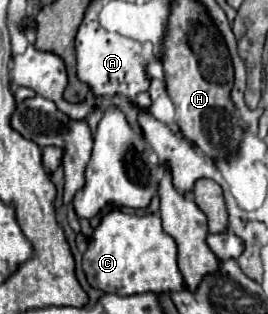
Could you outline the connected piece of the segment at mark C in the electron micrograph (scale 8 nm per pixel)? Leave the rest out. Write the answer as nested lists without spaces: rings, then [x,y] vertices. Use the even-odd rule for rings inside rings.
[[[111,210],[91,234],[89,248],[83,254],[87,282],[109,294],[133,296],[143,292],[175,292],[183,288],[183,276],[177,268],[175,240],[163,232],[157,214],[135,214]]]

